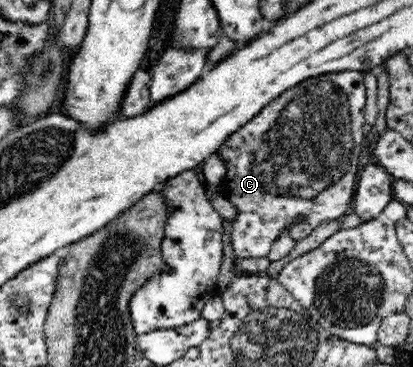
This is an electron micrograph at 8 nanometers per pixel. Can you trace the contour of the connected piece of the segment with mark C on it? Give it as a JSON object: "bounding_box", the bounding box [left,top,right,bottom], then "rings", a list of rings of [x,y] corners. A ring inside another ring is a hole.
{"bounding_box":[217,70,367,258],"rings":[[[343,70],[340,72],[324,73],[321,76],[308,77],[305,81],[300,81],[296,86],[291,86],[285,92],[280,93],[270,104],[264,105],[254,118],[251,118],[245,125],[242,125],[235,133],[232,133],[219,146],[217,154],[224,161],[227,168],[225,184],[223,188],[224,196],[236,207],[237,217],[232,222],[231,244],[235,251],[236,258],[265,258],[271,250],[271,246],[276,241],[283,230],[287,228],[287,236],[295,242],[308,237],[322,224],[339,221],[345,214],[350,213],[352,201],[358,180],[357,163],[361,155],[361,147],[367,136],[363,134],[364,113],[366,104],[366,87],[364,84],[364,74],[362,71]],[[298,216],[305,216],[304,221],[298,221]]]}

